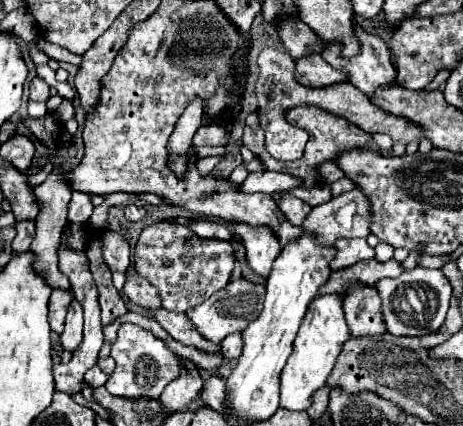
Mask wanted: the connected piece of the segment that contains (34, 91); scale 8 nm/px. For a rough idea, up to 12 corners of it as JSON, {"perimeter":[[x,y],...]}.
{"perimeter":[[35,76],[29,84],[31,100],[49,100],[49,84]]}

